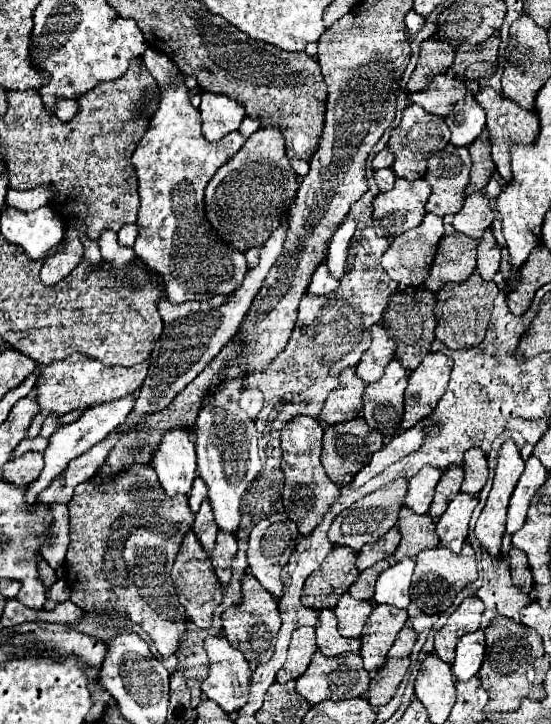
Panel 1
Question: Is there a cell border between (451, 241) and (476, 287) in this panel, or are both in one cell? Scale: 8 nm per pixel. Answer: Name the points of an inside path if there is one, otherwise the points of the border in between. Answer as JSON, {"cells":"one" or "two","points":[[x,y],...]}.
{"cells":"two","points":[[436,294],[436,292],[439,289],[441,289],[441,287],[443,287],[443,285],[463,283],[463,281],[466,281],[475,271]]}

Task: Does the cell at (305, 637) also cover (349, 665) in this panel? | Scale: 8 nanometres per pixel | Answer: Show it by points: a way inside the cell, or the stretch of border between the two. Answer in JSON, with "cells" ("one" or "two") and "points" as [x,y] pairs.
{"cells":"two","points":[[295,680],[305,673],[313,653],[318,650]]}

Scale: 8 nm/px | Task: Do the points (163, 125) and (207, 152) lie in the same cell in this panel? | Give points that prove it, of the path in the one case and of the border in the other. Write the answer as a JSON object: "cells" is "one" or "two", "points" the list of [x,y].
{"cells":"one","points":[[183,143]]}

